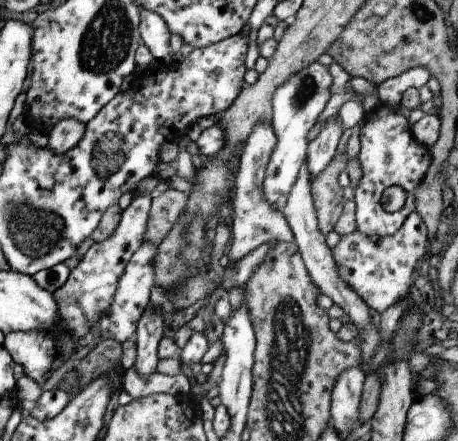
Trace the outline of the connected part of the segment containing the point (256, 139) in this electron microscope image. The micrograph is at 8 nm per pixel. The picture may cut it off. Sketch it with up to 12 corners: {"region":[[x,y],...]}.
{"region":[[258,121],[241,148],[233,184],[229,263],[258,245],[294,241],[281,209],[262,198],[275,144]]}

